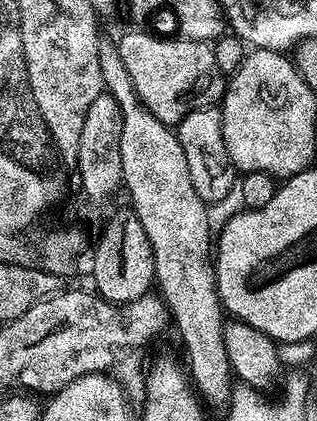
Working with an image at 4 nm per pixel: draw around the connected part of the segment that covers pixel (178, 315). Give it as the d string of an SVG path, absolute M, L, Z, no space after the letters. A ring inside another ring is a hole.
M107 35L100 36L97 43L97 63L101 63L101 79L106 92L117 99L121 107L123 122L121 123L121 171L123 185L131 196L130 208L135 210L137 219L141 219L141 227L151 244L153 263L155 264L155 285L164 301L173 329L179 332L183 345L187 348L189 361L189 377L196 386L203 388L205 396L219 401L225 399L231 389L232 367L229 355L225 351L223 342L223 326L225 324L225 310L219 299L219 288L215 282L215 266L213 264L213 234L206 221L208 202L202 201L193 191L193 181L189 179L189 163L185 163L185 151L181 151L181 143L176 130L170 125L161 123L159 119L139 104L139 96L135 93L129 71L125 71L125 63L119 54L119 46Z

